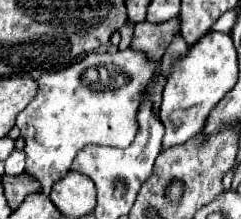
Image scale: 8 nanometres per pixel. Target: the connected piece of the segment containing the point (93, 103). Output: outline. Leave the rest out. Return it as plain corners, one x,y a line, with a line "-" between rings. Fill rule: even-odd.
119,50
119,52
93,52
87,54
83,60
69,66
69,70
63,72
47,72
43,74
39,82
39,92
31,100
31,104
17,116
17,128
21,130
21,136
25,140
25,154
27,164
25,172
33,176
41,184
41,192
49,196
53,184
61,180
77,156
77,152
89,144
99,146
115,146
115,148
127,148
135,134
137,134
137,110
143,102
143,94
147,84
155,76
155,62
147,58
145,52
139,50

